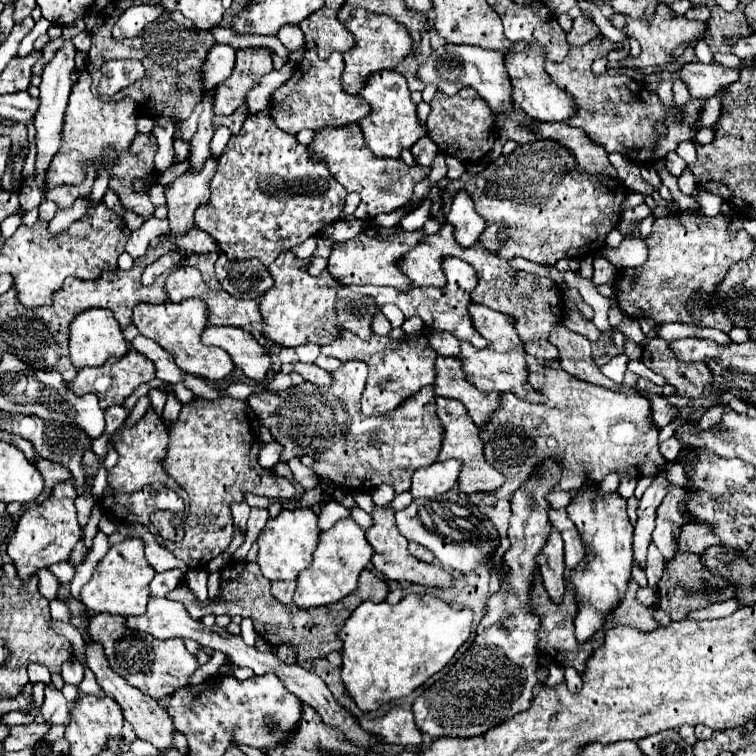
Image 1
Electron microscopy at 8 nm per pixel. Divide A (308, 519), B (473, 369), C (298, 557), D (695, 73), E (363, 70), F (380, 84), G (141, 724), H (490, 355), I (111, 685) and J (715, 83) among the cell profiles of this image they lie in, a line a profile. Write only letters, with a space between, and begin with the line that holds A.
A C
B H
D J
E
F
G I

